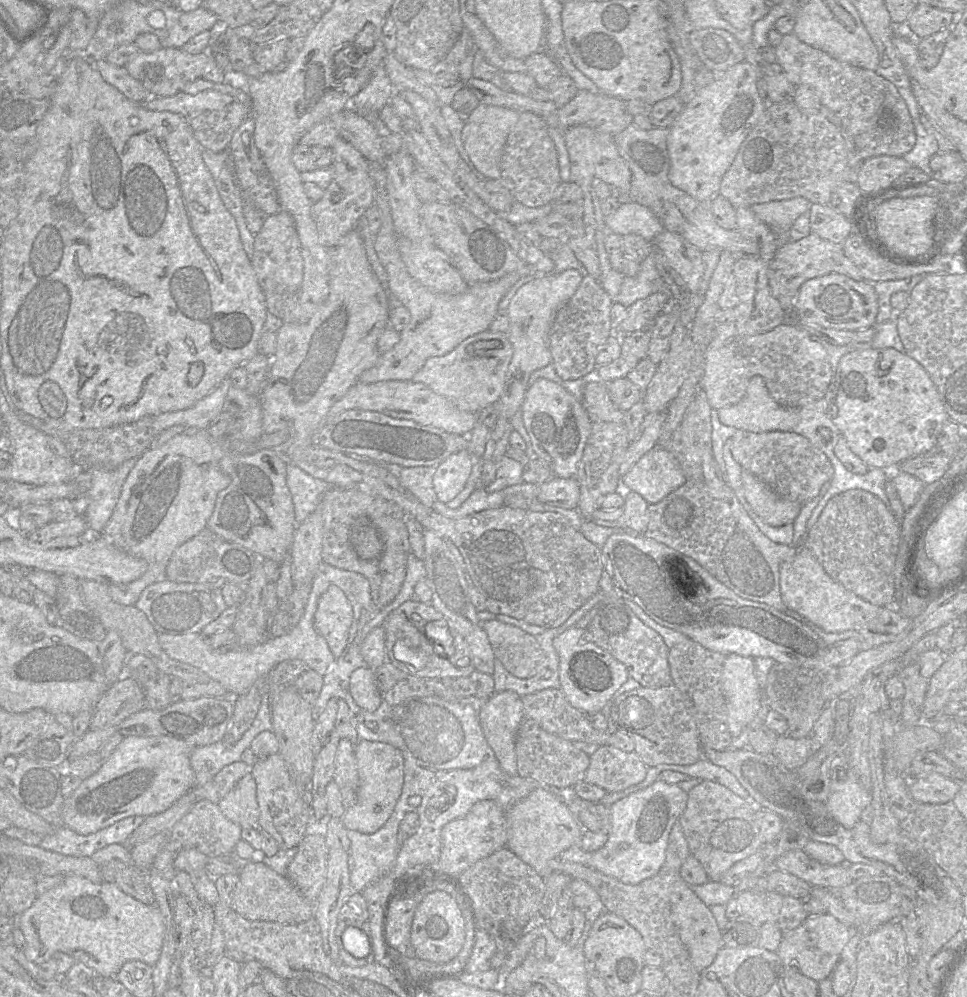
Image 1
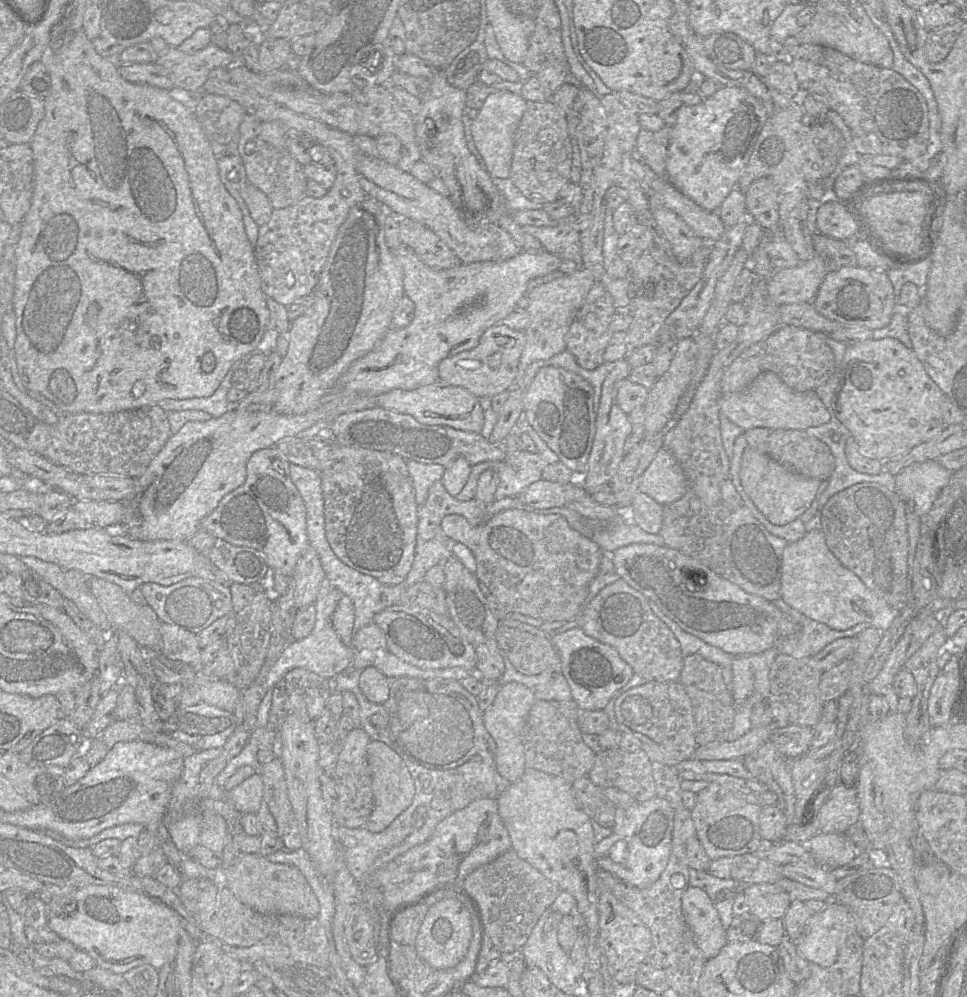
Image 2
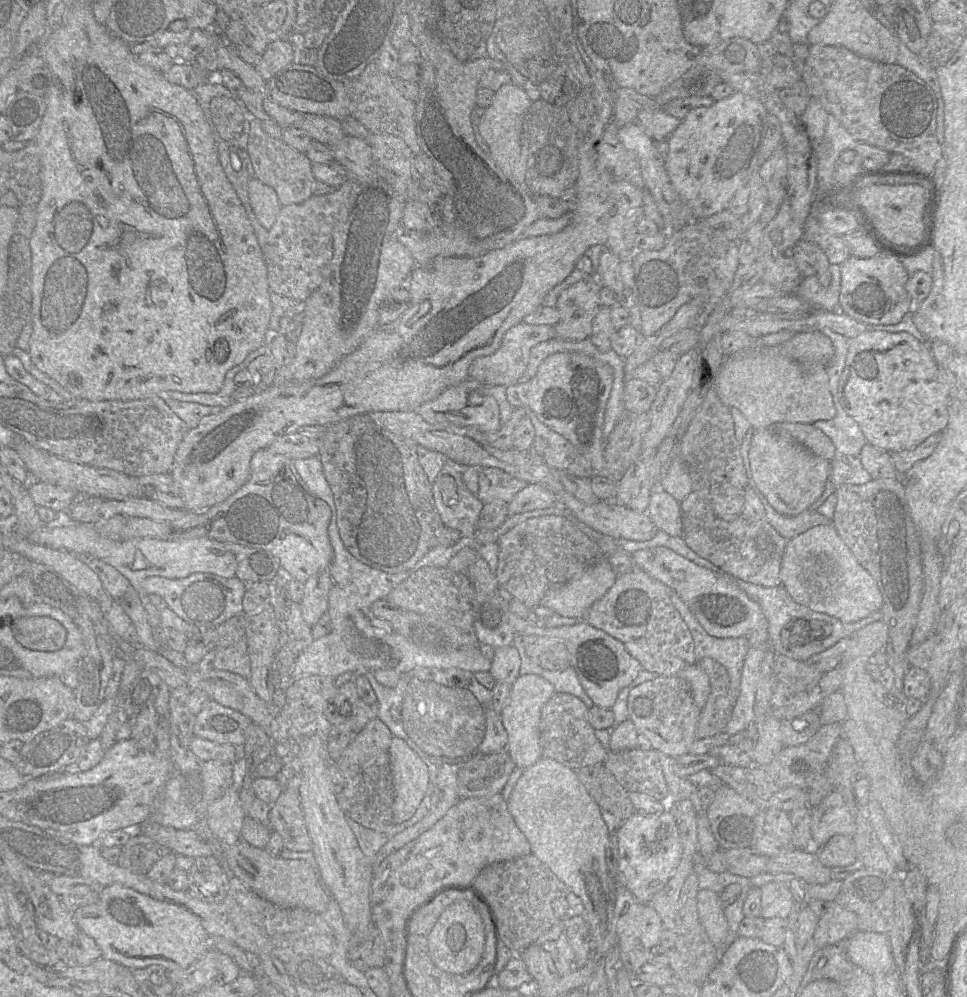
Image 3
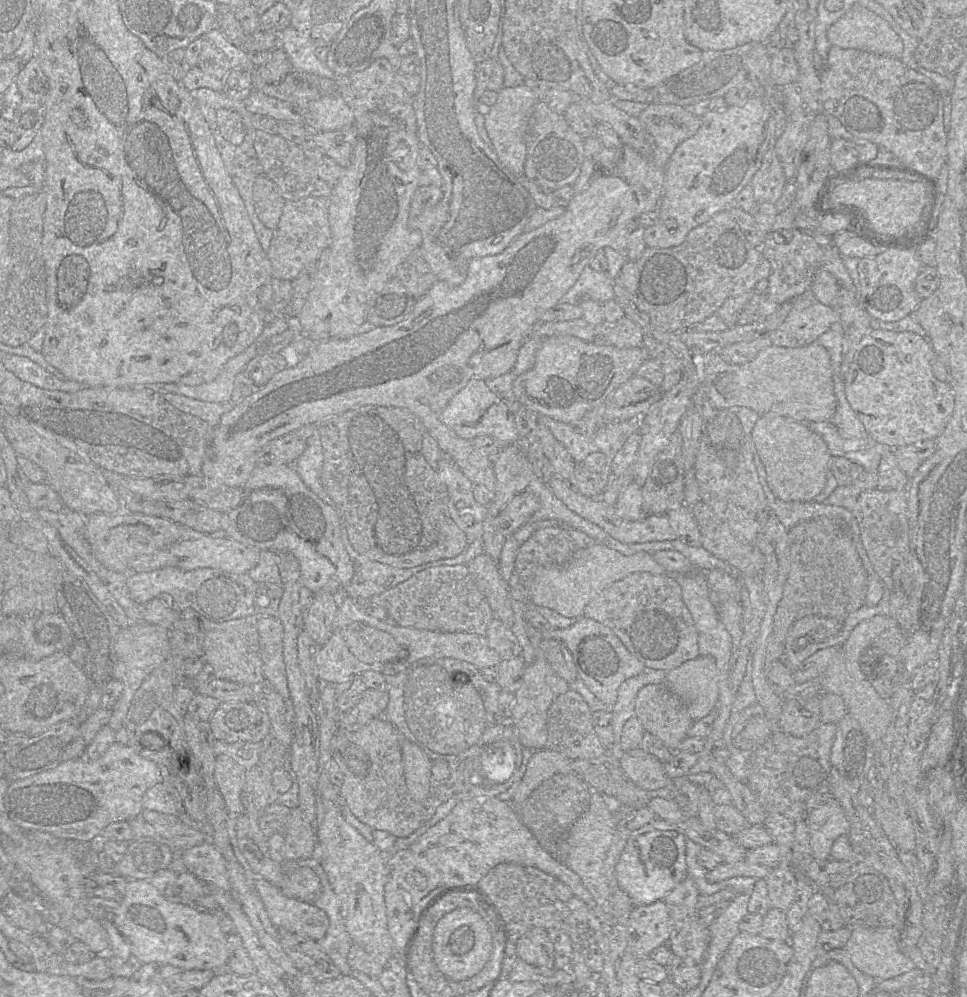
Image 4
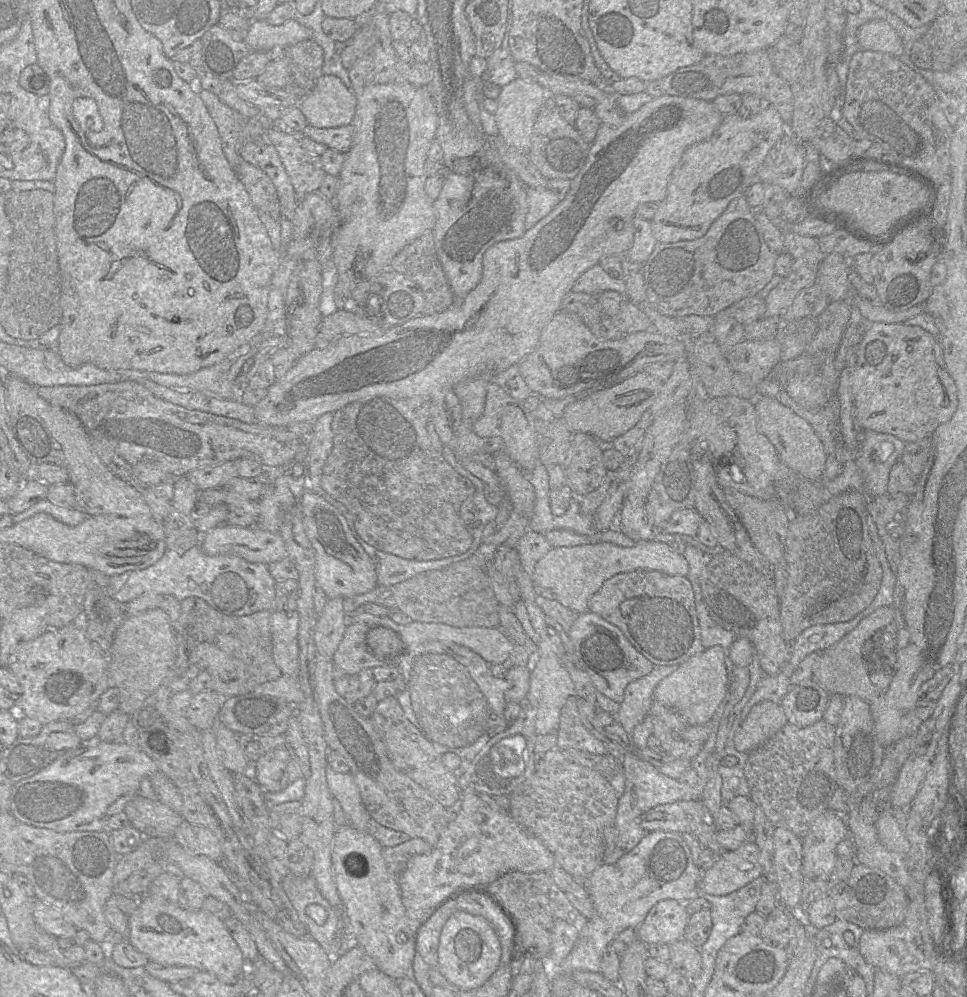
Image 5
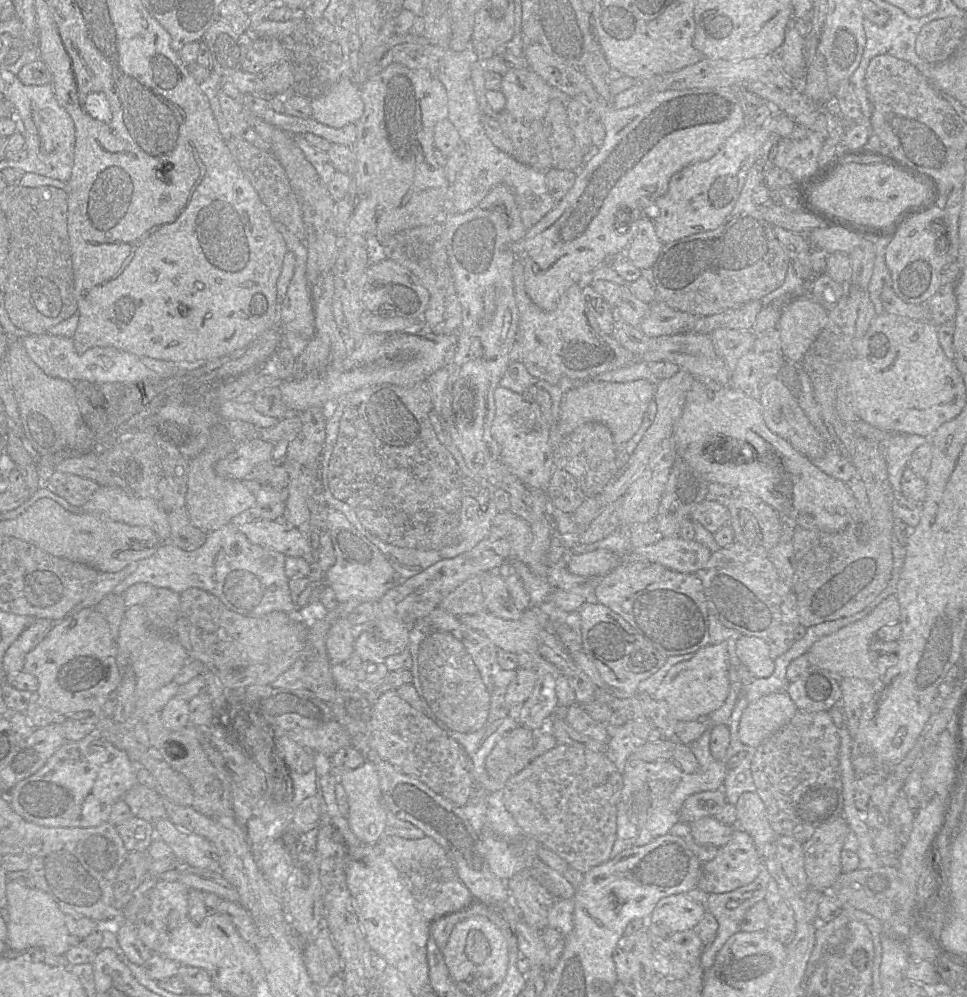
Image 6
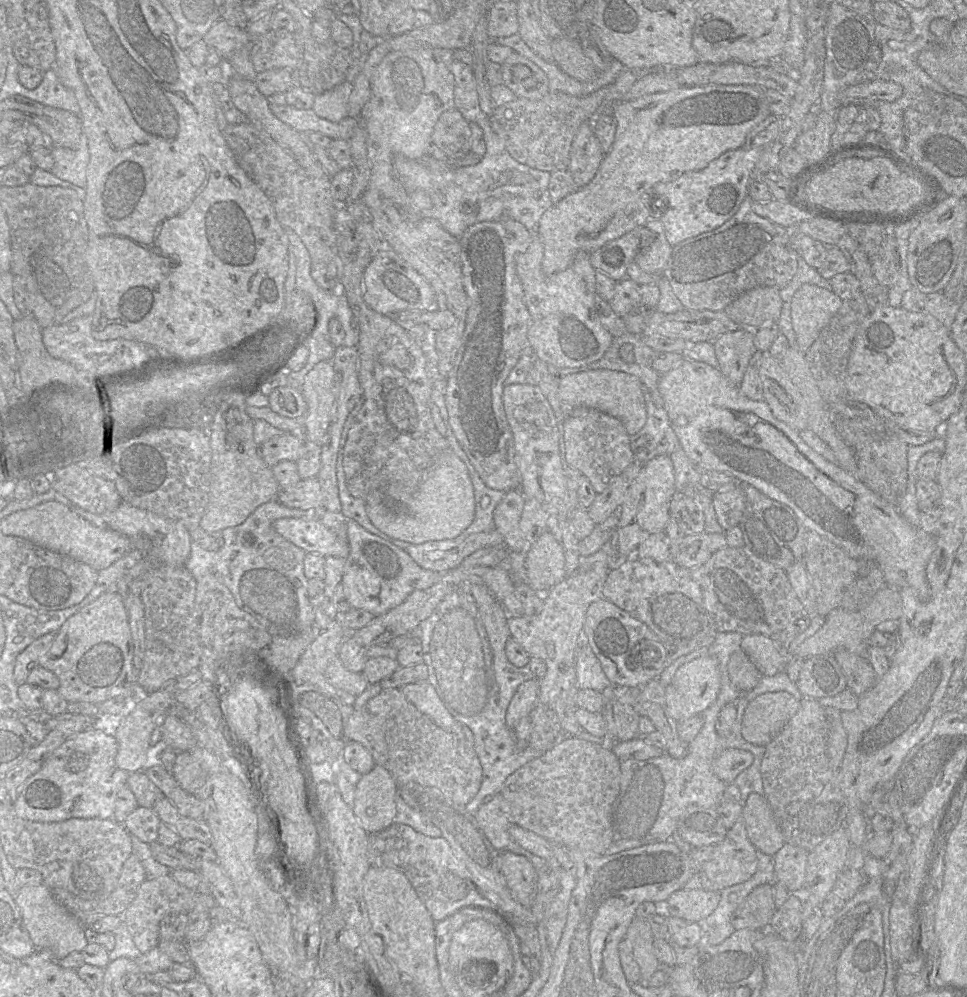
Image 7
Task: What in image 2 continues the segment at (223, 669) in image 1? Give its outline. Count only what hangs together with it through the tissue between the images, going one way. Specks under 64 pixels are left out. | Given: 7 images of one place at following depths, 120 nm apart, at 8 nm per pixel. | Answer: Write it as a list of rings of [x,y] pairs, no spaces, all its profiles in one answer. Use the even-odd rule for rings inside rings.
[[[326,577],[324,578],[314,603],[316,609],[316,621],[312,632],[306,638],[292,640],[287,645],[280,658],[271,667],[267,674],[267,688],[272,689],[286,673],[294,668],[304,668],[329,679],[350,667],[355,652],[351,645],[345,645],[340,640],[331,621],[336,606],[343,595],[344,594],[329,582]],[[161,623],[162,653],[171,660],[181,661],[195,670],[201,670],[201,649],[197,635],[179,626]]]

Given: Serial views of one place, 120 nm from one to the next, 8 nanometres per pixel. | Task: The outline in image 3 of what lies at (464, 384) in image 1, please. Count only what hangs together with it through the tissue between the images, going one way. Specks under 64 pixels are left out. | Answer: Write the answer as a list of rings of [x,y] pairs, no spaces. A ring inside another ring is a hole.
[[[520,322],[505,333],[500,347],[491,355],[476,358],[468,369],[468,378],[484,385],[509,386],[519,381],[526,370],[532,347],[555,337],[553,325],[532,325]]]

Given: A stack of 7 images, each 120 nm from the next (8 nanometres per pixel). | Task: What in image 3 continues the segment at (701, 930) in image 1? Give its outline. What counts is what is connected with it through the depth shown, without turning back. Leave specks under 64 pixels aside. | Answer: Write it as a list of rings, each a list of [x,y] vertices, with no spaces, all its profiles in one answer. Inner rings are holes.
[[[708,889],[697,894],[699,920],[715,947],[723,944],[728,934],[728,924],[722,908],[720,895]]]

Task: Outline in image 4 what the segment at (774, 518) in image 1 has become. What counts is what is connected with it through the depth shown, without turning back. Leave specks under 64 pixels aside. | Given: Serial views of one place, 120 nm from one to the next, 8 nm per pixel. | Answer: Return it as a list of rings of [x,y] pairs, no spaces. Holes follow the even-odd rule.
[[[775,413],[759,415],[751,439],[765,467],[767,484],[777,498],[806,502],[823,490],[831,455],[823,439],[805,424]]]

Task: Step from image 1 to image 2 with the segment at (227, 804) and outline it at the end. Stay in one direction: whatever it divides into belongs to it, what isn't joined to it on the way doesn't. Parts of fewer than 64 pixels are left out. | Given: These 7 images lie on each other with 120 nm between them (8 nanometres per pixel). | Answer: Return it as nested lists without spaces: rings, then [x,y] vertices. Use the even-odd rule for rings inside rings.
[[[254,774],[226,793],[233,806],[242,814],[256,813],[263,798],[263,779]]]

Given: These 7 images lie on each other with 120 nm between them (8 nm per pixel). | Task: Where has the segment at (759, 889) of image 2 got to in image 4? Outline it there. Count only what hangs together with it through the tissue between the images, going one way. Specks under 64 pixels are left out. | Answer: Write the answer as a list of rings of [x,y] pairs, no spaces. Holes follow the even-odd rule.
[[[777,867],[765,880],[770,907],[787,912],[794,900],[797,885],[792,867]]]

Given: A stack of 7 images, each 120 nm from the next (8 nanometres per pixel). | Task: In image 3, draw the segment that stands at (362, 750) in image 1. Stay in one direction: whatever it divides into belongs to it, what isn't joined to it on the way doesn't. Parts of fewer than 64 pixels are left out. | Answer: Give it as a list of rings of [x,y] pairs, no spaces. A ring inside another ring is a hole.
[[[394,737],[389,747],[390,766],[395,790],[393,822],[408,821],[427,793],[428,769],[407,743]]]

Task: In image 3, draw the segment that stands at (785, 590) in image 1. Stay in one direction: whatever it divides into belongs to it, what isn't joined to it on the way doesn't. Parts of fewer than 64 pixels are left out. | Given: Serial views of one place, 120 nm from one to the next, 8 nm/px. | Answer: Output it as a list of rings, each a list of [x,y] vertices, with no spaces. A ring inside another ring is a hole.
[[[831,523],[813,527],[795,538],[787,540],[780,570],[781,585],[792,599],[813,611],[828,614],[850,623],[870,616],[882,609],[883,598],[875,579],[857,561]],[[819,554],[833,561],[832,583],[827,589],[811,584],[810,560]]]

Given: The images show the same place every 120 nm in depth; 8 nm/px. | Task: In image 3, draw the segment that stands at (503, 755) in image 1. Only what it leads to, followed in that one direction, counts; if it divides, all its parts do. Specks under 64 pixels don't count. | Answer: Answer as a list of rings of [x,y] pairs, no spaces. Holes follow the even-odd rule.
[[[536,674],[519,675],[511,685],[510,696],[500,718],[507,734],[507,752],[515,766],[520,769],[526,769],[542,757],[539,744],[541,710],[555,693],[554,686]]]

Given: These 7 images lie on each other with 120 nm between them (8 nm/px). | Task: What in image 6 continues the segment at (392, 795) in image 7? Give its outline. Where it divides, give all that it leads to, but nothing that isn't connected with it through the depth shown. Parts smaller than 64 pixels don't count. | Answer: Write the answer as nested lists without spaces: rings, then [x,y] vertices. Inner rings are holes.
[[[365,762],[354,770],[334,769],[336,783],[340,783],[348,798],[348,822],[353,834],[364,845],[374,845],[382,836],[387,823],[388,811],[383,805],[379,776],[375,766]]]

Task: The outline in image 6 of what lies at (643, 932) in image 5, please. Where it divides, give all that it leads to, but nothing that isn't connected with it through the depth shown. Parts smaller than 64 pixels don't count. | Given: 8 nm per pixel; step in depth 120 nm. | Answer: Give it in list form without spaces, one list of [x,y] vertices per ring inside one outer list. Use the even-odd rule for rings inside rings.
[[[675,894],[658,901],[649,923],[653,923],[666,934],[693,929],[707,911],[706,906],[691,900],[685,894]]]

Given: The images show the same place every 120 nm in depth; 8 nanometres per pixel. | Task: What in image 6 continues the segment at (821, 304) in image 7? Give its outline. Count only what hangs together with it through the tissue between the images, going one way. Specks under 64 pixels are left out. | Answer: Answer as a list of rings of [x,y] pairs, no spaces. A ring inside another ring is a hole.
[[[807,294],[793,299],[784,308],[778,322],[778,329],[780,331],[781,352],[786,360],[793,363],[802,361],[810,346],[826,326],[829,311]]]

